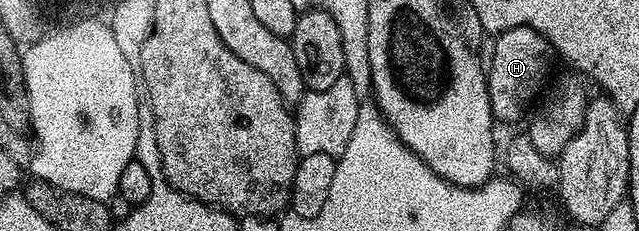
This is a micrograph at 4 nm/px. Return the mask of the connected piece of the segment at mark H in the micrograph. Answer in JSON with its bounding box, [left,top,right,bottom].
[486,25,556,123]

